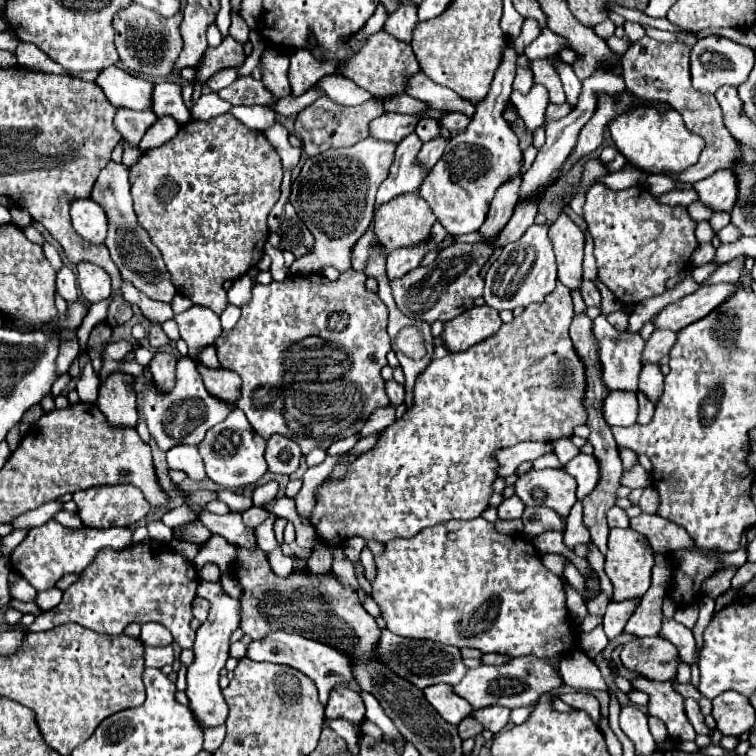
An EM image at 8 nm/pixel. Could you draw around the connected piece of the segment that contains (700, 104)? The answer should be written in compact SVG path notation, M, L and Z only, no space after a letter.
M644 36L638 42L630 44L628 52L622 58L622 70L624 70L624 82L628 92L646 100L664 100L674 108L680 108L680 114L688 120L688 130L704 138L706 146L700 154L700 160L688 170L684 170L682 176L678 176L682 182L694 184L714 174L716 170L734 168L740 164L738 144L722 122L722 110L716 98L706 96L704 92L694 92L694 88L690 88L690 46L682 42L664 44L650 36Z

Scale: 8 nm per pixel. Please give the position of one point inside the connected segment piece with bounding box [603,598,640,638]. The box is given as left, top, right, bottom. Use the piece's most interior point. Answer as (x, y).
(614, 620)

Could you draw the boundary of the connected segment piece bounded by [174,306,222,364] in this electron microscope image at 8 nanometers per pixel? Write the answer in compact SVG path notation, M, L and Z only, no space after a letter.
M192 306L190 310L176 314L174 320L180 328L182 340L188 344L190 358L200 364L200 348L212 346L222 332L220 318L204 306Z

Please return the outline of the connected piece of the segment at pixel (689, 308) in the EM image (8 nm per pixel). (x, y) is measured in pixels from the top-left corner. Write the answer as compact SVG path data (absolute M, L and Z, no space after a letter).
M736 284L700 286L696 292L680 298L678 302L668 304L662 312L658 312L654 324L656 328L668 328L680 332L688 324L708 316L714 308L718 308L718 304L722 304L722 300L730 298L734 292L736 292Z

